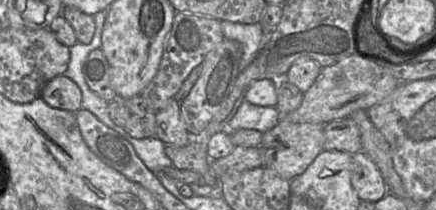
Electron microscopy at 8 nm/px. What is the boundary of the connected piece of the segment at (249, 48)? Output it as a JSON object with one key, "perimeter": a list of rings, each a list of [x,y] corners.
{"perimeter":[[[220,21],[224,38],[241,43],[243,55],[239,63],[239,73],[250,65],[265,40],[265,34],[260,23],[243,24],[230,21]]]}

